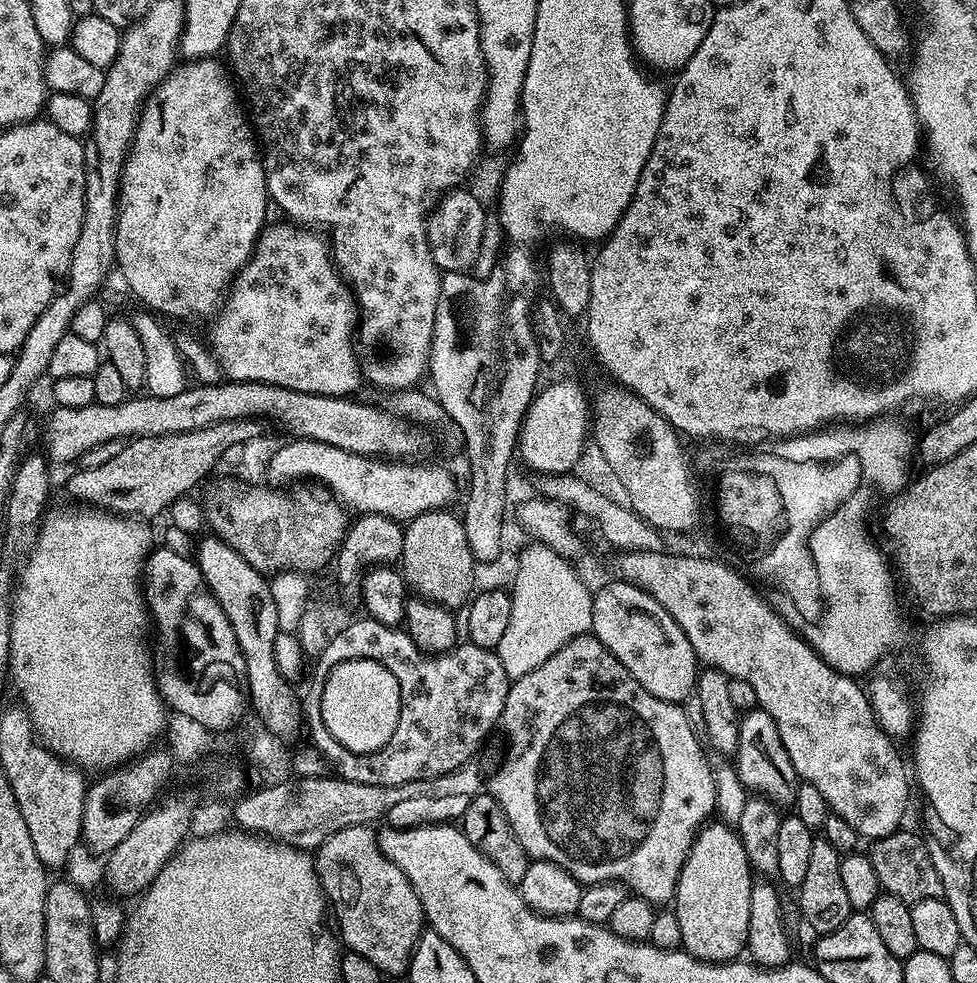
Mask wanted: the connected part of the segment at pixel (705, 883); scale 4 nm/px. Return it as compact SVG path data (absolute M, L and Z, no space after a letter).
M705 823L692 840L692 849L676 883L674 911L682 930L683 951L711 964L727 964L748 946L754 869L735 827L712 823Z

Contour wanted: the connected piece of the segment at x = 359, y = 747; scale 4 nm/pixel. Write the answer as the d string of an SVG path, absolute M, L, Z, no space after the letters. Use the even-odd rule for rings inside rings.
M369 657L343 660L326 675L318 708L325 731L354 753L373 753L381 749L394 734L396 712L368 712L368 708L360 704L360 684L368 684L368 676L376 676ZM352 724L356 724L356 732L352 732Z

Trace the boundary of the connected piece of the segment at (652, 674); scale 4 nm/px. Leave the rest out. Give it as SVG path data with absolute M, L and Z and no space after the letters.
M613 579L606 589L608 596L608 648L626 666L632 677L654 698L680 704L693 695L698 675L698 661L686 634L656 599L638 586Z

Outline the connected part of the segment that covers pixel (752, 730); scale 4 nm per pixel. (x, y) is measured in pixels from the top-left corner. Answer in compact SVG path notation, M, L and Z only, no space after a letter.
M759 706L741 715L734 767L746 789L767 796L777 806L795 805L798 777L794 762L790 762L790 754L786 754L782 738L778 738L778 726L774 726L774 718L770 718L770 714Z

